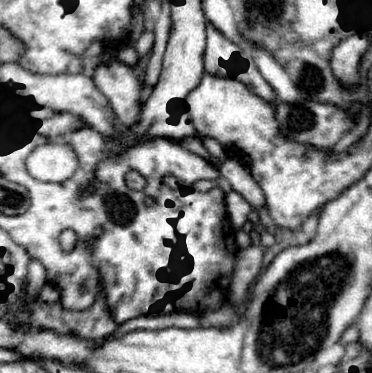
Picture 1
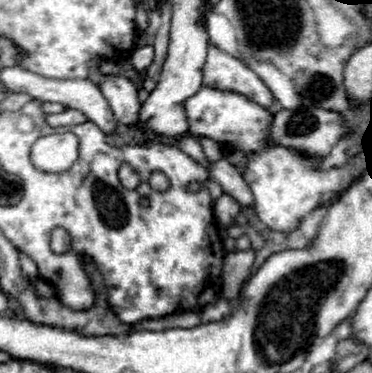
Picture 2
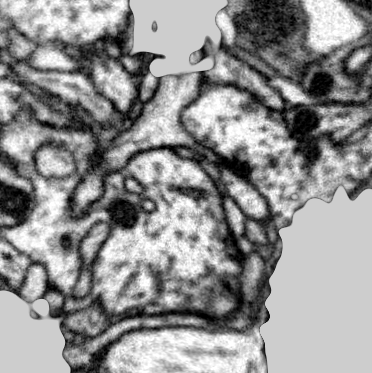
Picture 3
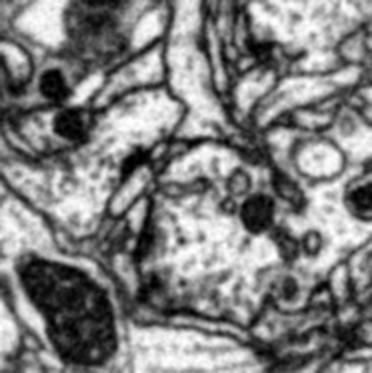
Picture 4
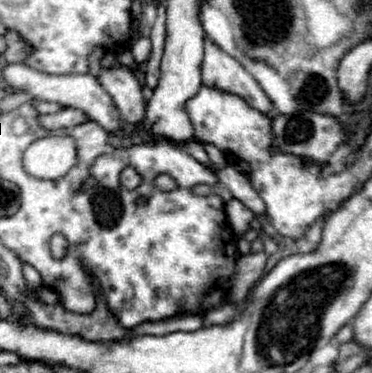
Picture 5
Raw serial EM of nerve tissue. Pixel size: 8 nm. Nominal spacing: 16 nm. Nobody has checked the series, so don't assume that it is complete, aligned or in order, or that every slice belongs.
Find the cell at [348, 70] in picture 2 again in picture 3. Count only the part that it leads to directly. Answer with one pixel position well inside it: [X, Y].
[361, 56]

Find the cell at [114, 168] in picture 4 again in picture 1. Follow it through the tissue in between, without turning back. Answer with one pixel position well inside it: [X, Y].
[299, 181]

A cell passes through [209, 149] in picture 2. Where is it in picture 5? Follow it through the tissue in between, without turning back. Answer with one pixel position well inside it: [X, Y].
[216, 157]

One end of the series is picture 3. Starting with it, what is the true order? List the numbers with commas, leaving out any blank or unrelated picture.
3, 4, 1, 5, 2

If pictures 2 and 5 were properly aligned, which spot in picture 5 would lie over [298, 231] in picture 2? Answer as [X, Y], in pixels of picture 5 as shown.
[305, 236]

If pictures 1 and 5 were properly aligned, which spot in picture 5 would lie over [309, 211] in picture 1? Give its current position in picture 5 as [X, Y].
[312, 223]

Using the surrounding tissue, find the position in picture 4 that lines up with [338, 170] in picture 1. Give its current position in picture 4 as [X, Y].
[35, 179]

